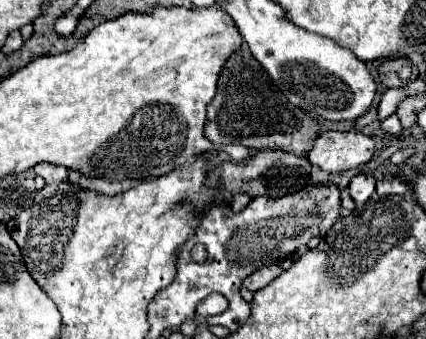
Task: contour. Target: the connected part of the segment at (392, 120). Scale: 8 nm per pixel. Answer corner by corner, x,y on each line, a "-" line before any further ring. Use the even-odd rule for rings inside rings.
390,115
388,119
384,119
384,121
382,121
382,129
384,129
386,133
390,133
390,135
398,135
398,133
402,131
402,125
400,125
398,115

